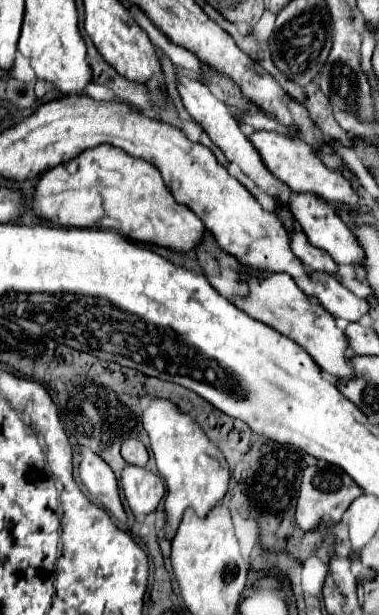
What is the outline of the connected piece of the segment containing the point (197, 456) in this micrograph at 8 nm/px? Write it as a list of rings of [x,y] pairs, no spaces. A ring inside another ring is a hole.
[[[151,400],[147,410],[143,412],[143,426],[151,438],[151,450],[157,462],[159,476],[165,482],[165,538],[173,540],[183,514],[193,508],[199,518],[209,514],[225,496],[229,470],[225,458],[219,454],[217,446],[207,440],[203,430],[189,418],[179,412],[173,402],[167,400]]]

